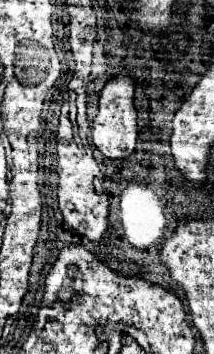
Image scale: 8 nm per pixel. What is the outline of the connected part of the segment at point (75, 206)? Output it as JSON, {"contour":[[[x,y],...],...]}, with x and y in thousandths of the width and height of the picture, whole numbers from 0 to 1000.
{"contour":[[[276,404],[266,494],[276,494],[276,534],[266,534],[276,590],[313,636],[416,681],[444,681],[444,686],[481,681],[500,658],[500,636],[509,636],[509,556],[444,534],[453,506],[481,500],[481,489],[453,455],[435,449],[425,415],[379,404]]]}

